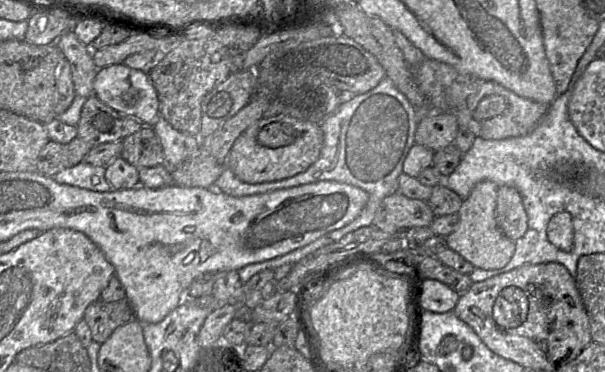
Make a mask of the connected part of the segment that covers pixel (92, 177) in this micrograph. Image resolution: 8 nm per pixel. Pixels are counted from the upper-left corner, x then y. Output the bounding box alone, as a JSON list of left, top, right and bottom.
[52,161,116,192]

